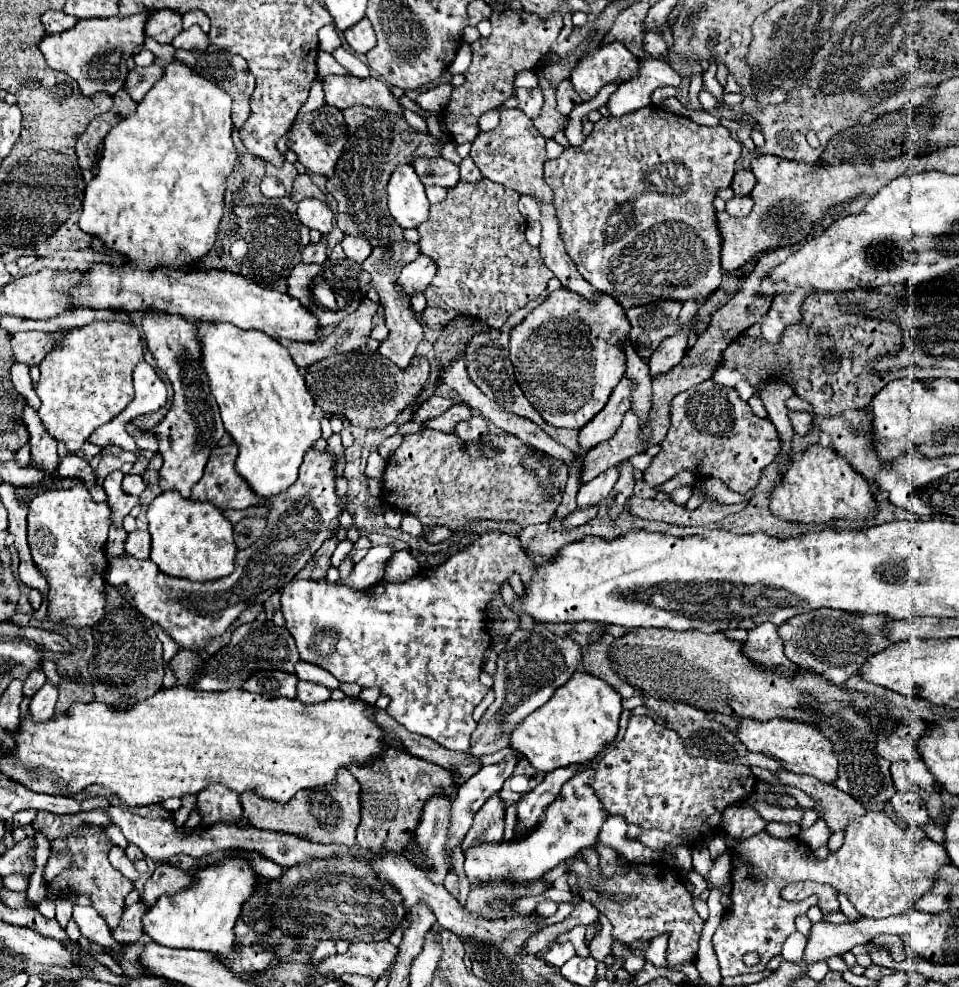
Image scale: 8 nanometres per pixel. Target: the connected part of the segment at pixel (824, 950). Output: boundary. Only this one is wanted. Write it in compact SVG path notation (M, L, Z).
M912 908L912 914L898 914L898 916L890 916L890 918L882 918L882 920L868 920L868 918L860 918L854 924L830 924L830 922L816 922L812 924L810 940L806 946L806 954L804 960L806 962L818 962L818 960L826 960L830 956L842 956L844 952L852 950L858 944L866 944L872 942L872 938L880 936L880 934L894 934L894 936L902 936L904 932L910 932L914 926L922 926L926 922L930 922L932 914L928 912L920 912L918 908Z

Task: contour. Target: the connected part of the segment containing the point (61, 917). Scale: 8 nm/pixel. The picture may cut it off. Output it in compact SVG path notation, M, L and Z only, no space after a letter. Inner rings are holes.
M56 900L56 922L60 922L60 926L66 926L70 916L72 916L72 902L70 900Z

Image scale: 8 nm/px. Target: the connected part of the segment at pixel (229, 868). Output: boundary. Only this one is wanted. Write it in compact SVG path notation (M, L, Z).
M228 858L220 866L208 866L194 870L194 884L176 896L164 896L152 906L142 922L144 932L162 946L168 948L194 948L214 952L220 958L234 958L234 924L238 920L242 904L256 892L258 874L246 860Z

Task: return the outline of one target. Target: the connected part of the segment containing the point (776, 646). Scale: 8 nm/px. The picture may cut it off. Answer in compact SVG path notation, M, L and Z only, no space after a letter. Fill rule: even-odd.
M764 622L748 630L748 640L744 642L742 652L754 662L762 662L766 668L786 666L792 670L792 664L794 664L784 656L782 640L772 622Z

